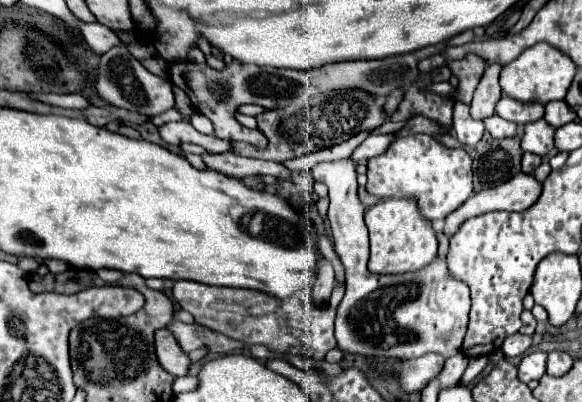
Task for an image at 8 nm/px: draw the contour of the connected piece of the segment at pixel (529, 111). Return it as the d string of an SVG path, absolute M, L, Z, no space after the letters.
M502 96L500 102L496 104L496 114L500 114L504 120L510 120L518 126L536 122L544 116L544 106L542 104L528 104L528 102L518 102L510 96Z

